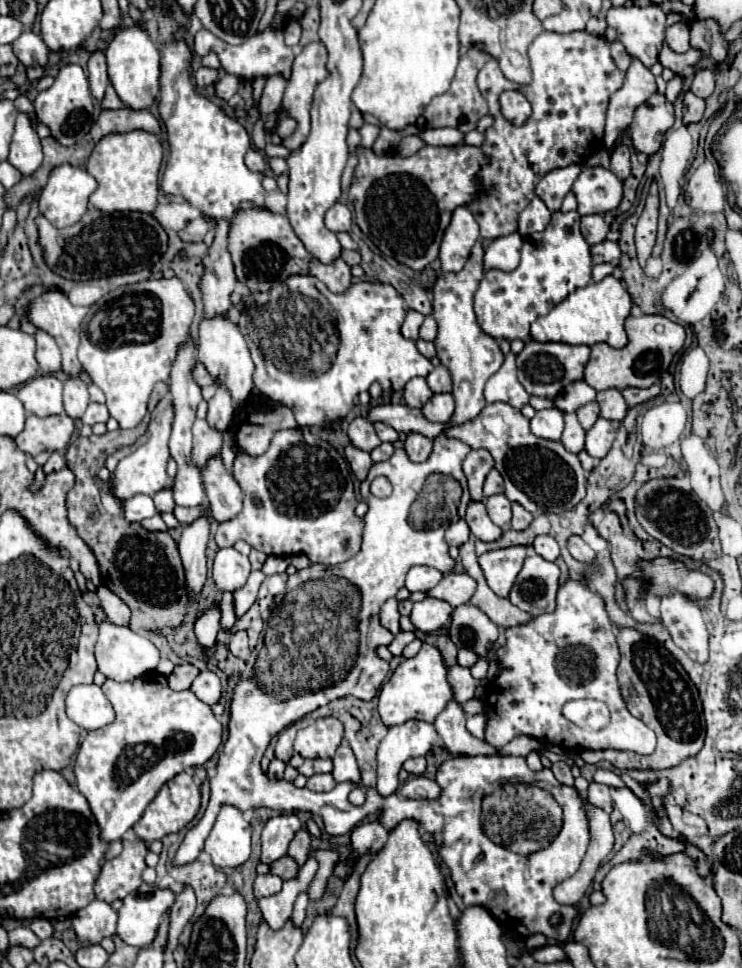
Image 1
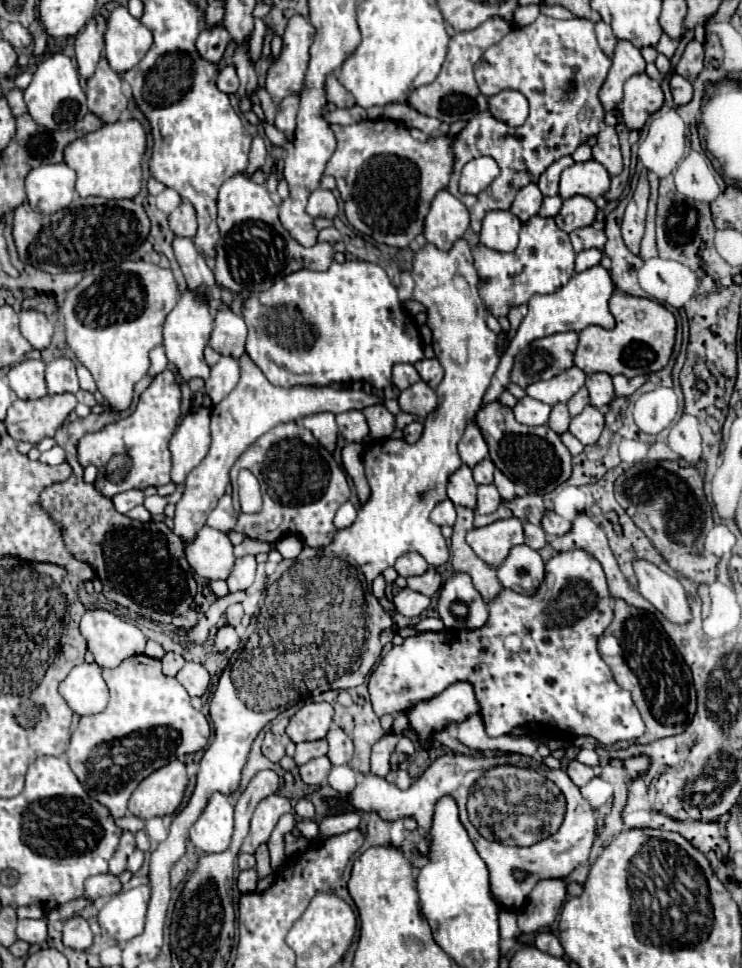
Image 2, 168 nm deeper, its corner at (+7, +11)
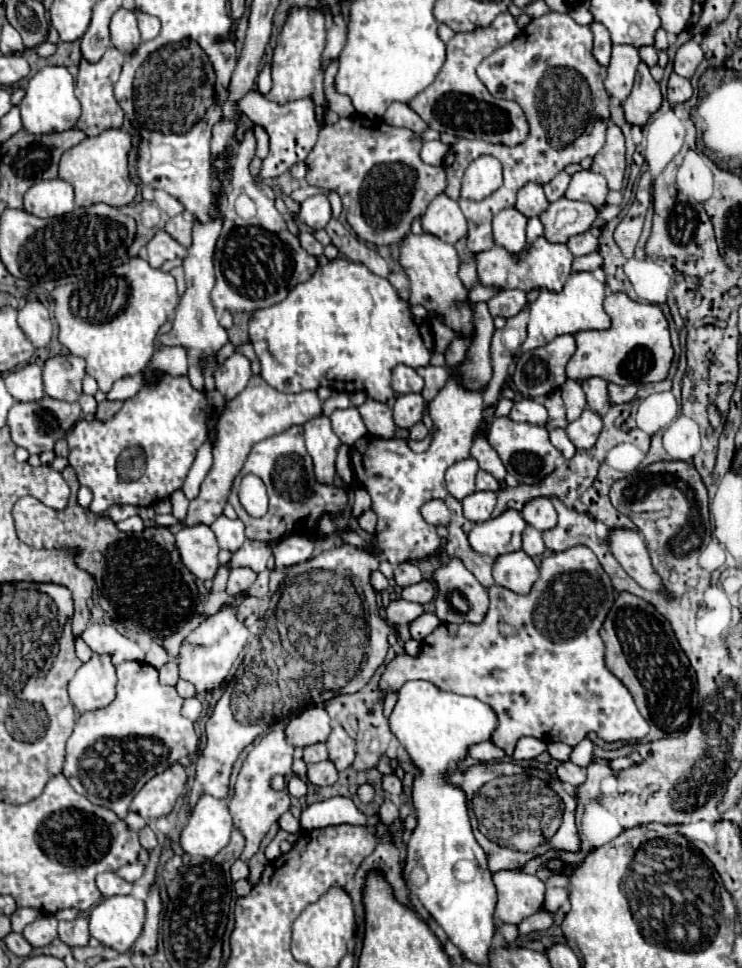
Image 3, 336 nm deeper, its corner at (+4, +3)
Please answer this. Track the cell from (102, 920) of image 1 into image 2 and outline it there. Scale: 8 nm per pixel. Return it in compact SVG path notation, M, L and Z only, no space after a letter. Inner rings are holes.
M112 873L92 875L92 877L86 879L86 899L90 899L90 901L94 901L100 895L114 895L120 889L122 889L122 883Z

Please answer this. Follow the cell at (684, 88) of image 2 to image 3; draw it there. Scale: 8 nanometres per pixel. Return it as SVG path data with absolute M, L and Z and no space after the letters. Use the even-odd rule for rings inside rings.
M671 73L667 95L669 95L669 103L671 103L671 105L685 103L687 99L691 99L691 95L693 95L693 87L691 87L691 83L689 83L687 79L679 77L677 73Z

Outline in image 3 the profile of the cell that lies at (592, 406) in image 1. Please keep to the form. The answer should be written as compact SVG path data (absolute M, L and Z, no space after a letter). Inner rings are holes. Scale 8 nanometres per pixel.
M567 379L565 385L561 385L561 393L563 393L565 409L567 409L567 421L575 421L577 417L581 417L581 413L587 407L585 393L583 393L581 385L577 381L571 381L571 379Z

